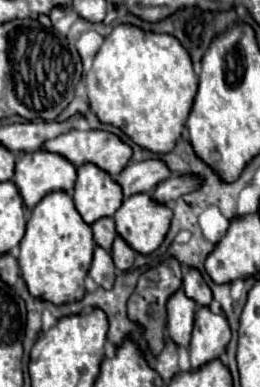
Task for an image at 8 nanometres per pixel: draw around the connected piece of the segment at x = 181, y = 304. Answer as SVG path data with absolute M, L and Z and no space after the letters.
M182 289L172 293L172 297L166 301L166 315L168 315L166 333L174 343L188 347L196 309L198 309L198 303L186 297Z

